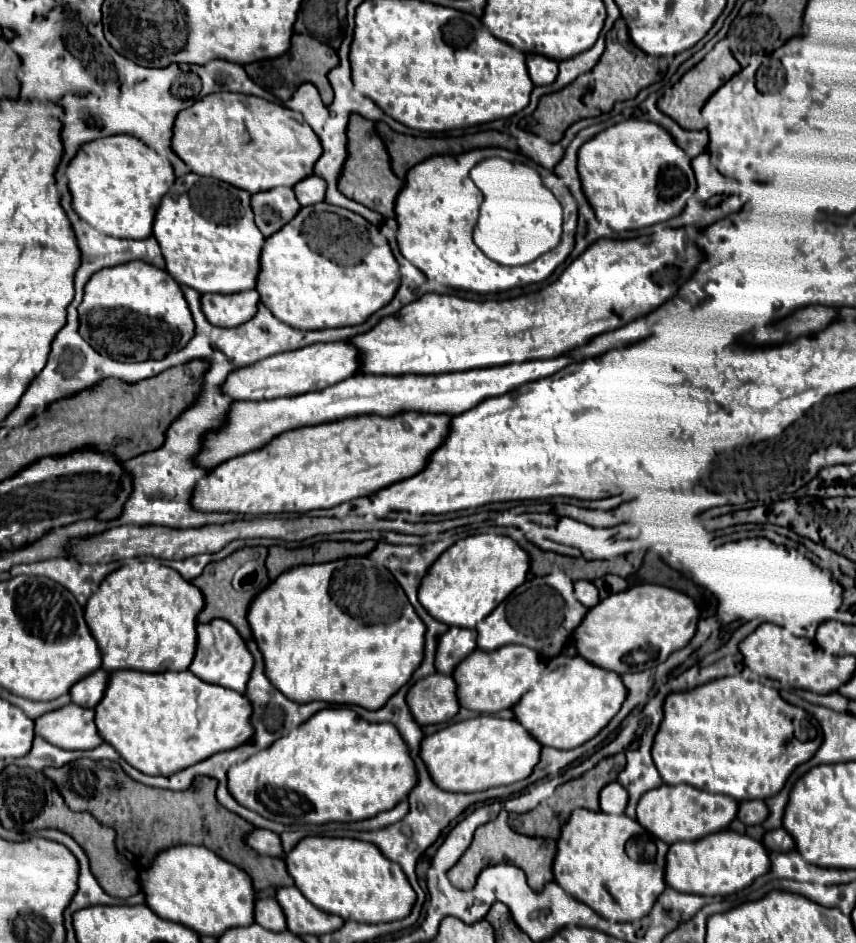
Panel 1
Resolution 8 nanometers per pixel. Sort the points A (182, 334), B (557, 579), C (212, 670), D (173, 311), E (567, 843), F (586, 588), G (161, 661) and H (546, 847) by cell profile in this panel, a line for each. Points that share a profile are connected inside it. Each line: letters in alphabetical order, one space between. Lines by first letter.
A D
B
C
E
F
G
H

